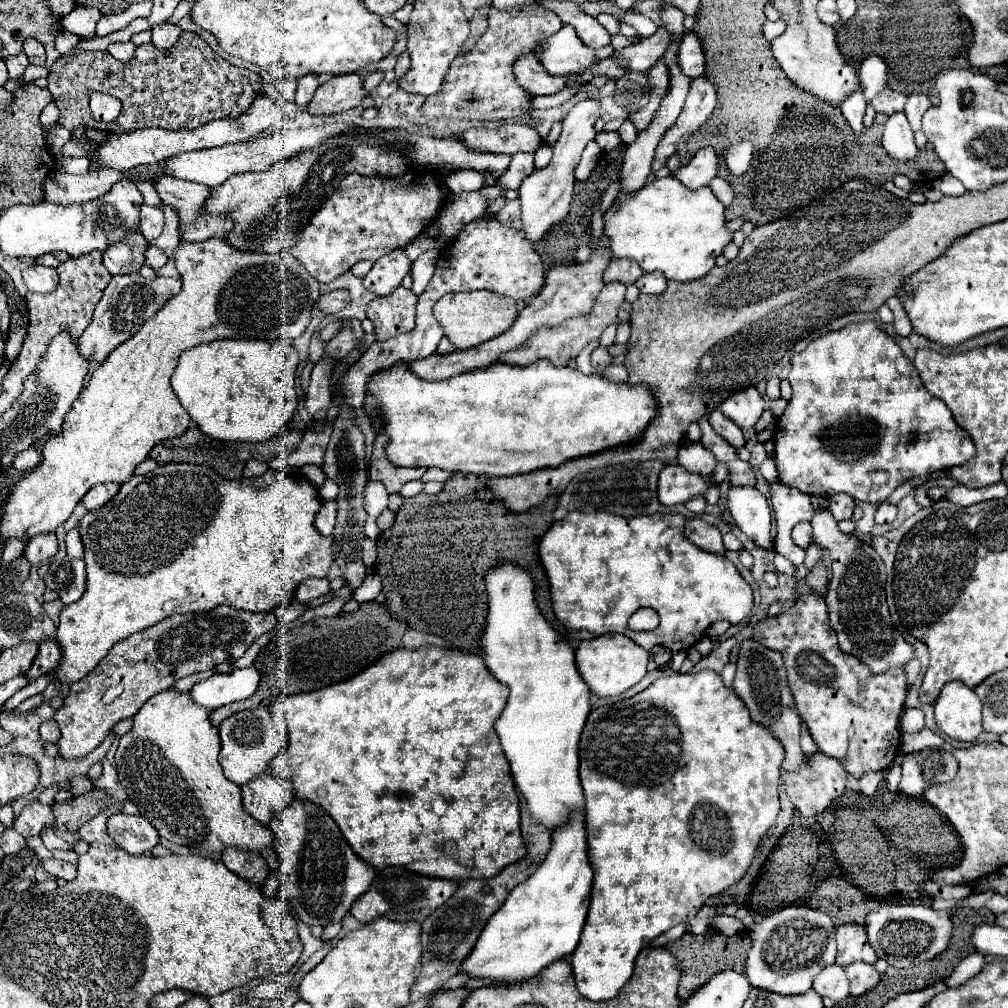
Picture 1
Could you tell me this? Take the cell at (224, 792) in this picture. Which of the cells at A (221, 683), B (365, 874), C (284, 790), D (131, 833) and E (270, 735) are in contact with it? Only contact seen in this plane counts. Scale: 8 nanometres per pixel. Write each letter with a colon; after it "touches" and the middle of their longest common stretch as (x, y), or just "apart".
A: touches (198, 703)
B: touches (271, 834)
C: touches (247, 811)
D: touches (150, 823)
E: touches (220, 762)

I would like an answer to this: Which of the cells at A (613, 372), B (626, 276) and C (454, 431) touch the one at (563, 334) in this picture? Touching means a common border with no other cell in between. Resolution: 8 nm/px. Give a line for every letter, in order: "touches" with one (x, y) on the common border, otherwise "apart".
A: apart
B: touches (616, 281)
C: touches (534, 362)

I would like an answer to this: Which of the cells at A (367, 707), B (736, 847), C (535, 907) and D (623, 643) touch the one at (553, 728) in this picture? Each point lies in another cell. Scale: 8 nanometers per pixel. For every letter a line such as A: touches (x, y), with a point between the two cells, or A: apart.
A: touches (498, 717)
B: touches (579, 758)
C: touches (568, 818)
D: touches (581, 675)

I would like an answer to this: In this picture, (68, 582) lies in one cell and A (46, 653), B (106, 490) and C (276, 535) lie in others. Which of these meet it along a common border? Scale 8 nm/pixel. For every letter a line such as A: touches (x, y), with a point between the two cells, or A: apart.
A: apart
B: apart
C: touches (85, 585)

